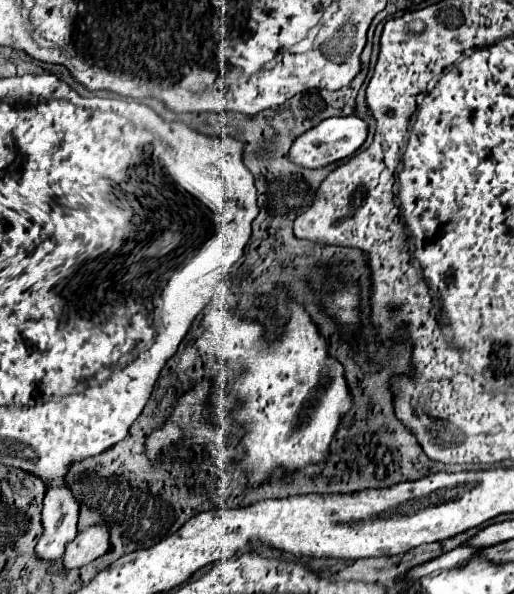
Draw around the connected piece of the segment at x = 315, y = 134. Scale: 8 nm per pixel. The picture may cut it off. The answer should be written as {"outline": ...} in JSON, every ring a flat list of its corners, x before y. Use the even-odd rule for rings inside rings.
{"outline":[[354,115,348,117,332,117,332,119,324,119,322,123,318,123,316,127,312,127,310,131,302,133,290,147,288,151,288,159,298,165,298,167,306,167,306,169,318,169,318,167,326,167,334,161,340,161,344,157,350,157,366,139,366,123]]}

